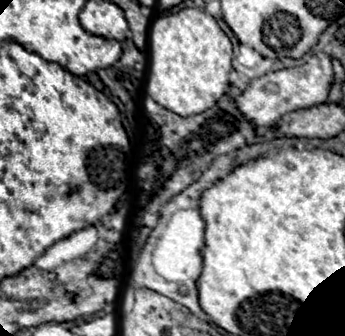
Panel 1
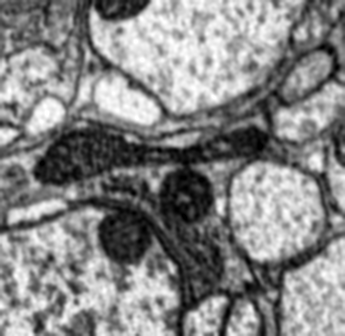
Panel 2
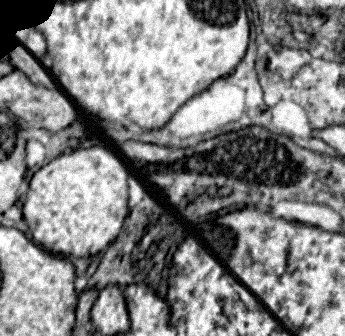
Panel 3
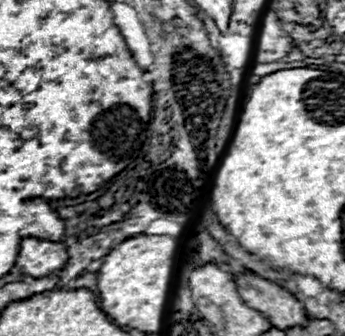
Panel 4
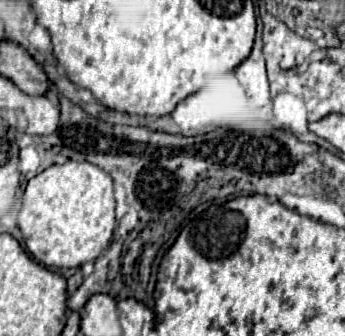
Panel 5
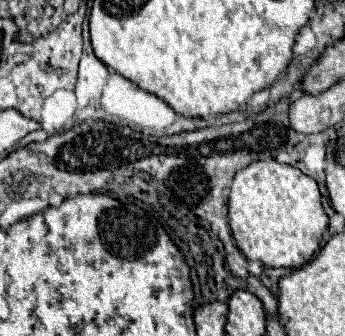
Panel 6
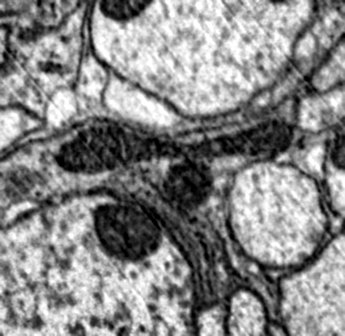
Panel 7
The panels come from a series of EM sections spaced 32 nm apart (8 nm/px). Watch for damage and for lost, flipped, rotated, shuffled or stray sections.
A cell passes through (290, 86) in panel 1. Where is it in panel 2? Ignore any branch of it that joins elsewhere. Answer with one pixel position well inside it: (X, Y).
(296, 123)

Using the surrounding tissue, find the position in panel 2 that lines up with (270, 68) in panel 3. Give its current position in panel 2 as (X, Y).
(67, 60)

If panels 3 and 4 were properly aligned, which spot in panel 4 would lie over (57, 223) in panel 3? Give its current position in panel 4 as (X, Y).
(136, 299)

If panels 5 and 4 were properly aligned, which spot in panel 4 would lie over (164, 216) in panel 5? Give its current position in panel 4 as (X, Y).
(144, 186)

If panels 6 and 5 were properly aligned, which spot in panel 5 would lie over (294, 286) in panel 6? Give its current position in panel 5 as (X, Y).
(50, 286)

